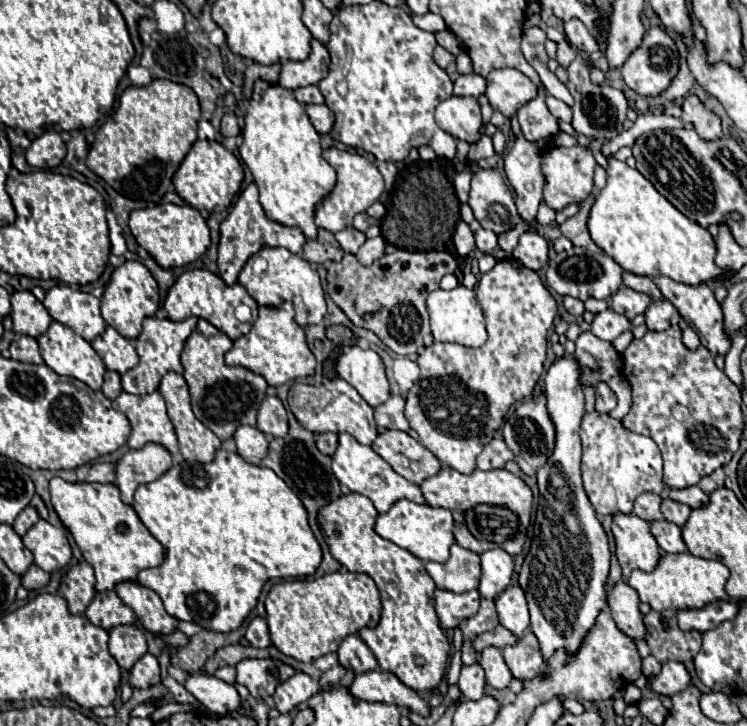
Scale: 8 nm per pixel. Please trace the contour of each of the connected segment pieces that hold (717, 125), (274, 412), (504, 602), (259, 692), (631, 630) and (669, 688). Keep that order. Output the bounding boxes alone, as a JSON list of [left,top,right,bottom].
[[681,94,721,140],[257,396,287,436],[495,586,529,636],[237,660,297,698],[607,580,645,640],[647,660,691,696]]

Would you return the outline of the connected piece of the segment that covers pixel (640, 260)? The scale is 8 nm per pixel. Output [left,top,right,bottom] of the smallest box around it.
[587,156,731,284]

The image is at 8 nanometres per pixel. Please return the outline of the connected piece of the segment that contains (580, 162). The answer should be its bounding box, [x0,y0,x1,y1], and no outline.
[541,144,595,210]

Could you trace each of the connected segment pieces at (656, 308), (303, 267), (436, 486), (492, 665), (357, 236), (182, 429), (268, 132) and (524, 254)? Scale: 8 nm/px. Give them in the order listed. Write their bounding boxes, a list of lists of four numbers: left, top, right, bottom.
[[645,300,681,330],[239,248,327,326],[419,466,533,556],[481,648,511,688],[335,228,365,254],[159,372,221,462],[239,80,335,238],[513,232,549,272]]

